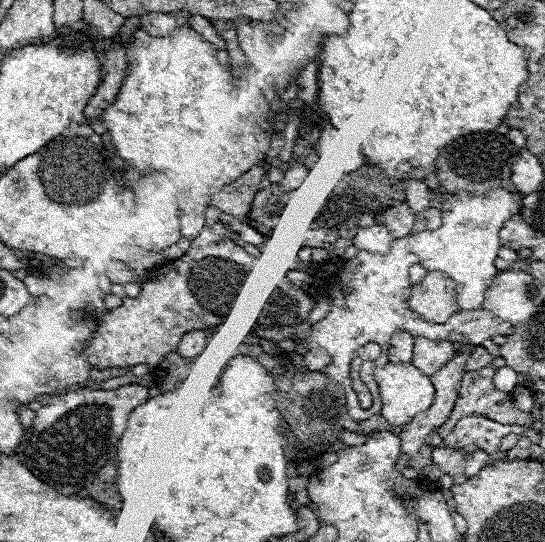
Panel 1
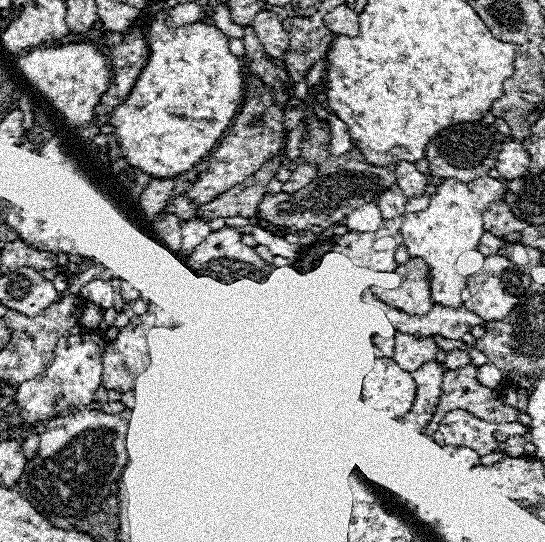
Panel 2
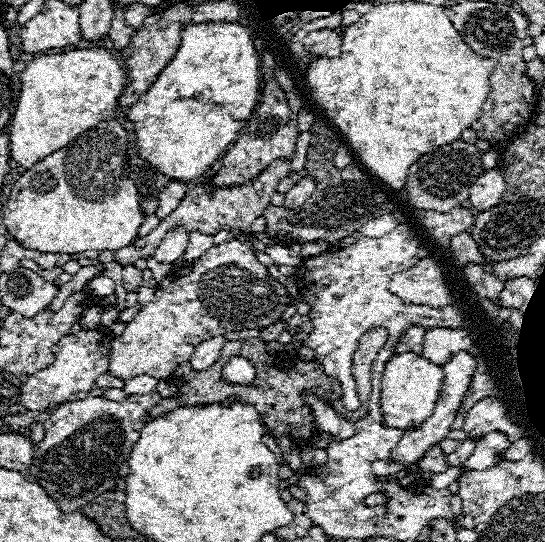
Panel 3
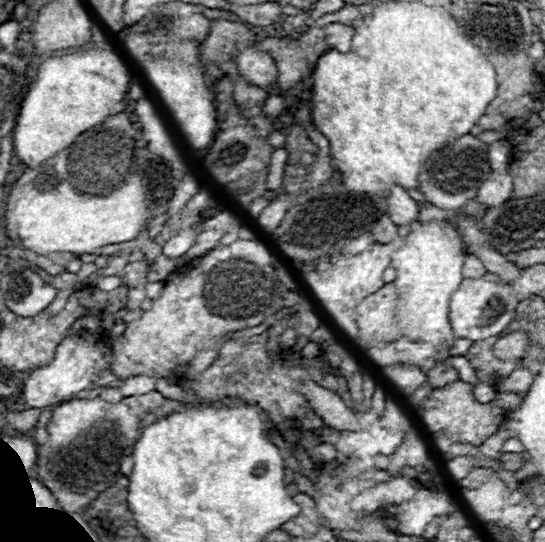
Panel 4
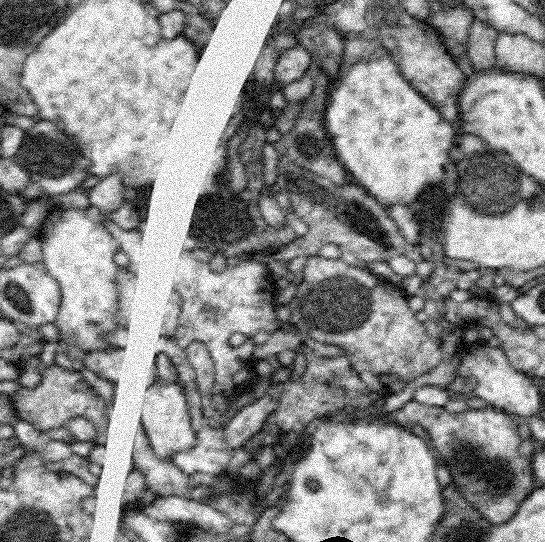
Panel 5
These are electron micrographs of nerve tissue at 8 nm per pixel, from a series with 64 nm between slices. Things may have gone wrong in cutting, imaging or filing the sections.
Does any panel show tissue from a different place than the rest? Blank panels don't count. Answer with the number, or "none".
none

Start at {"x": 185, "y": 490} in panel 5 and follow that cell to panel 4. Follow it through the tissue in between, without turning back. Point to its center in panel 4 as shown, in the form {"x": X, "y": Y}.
{"x": 415, "y": 450}

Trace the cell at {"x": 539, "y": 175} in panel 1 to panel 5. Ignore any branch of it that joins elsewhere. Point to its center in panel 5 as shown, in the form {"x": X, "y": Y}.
{"x": 8, "y": 175}

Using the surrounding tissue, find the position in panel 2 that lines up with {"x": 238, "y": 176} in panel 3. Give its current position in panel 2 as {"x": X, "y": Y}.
{"x": 230, "y": 174}

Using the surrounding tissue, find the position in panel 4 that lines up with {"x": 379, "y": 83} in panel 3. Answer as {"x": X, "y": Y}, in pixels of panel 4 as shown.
{"x": 387, "y": 78}

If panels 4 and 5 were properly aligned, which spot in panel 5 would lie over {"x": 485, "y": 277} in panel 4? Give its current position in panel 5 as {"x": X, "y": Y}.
{"x": 20, "y": 261}

